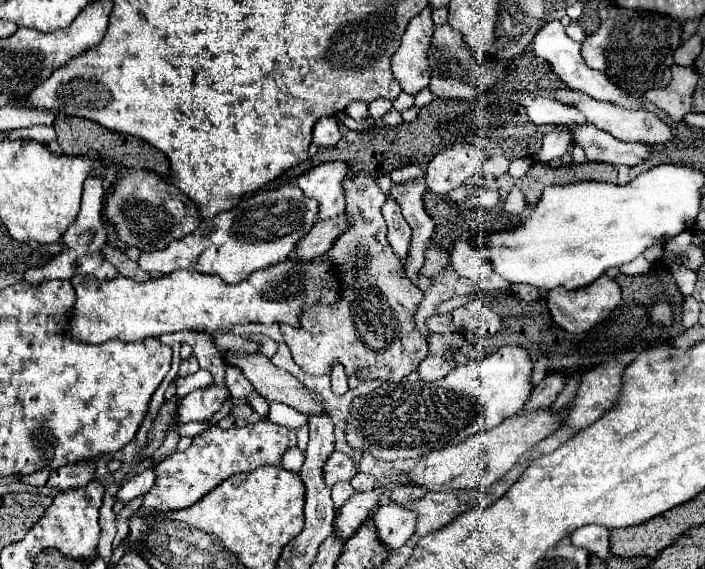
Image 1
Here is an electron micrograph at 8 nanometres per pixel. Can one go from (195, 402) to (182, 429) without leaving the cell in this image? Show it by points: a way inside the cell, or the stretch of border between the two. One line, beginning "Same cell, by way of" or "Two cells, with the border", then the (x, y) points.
Two cells, with the border (177, 424), (187, 423), (188, 421), (208, 421)

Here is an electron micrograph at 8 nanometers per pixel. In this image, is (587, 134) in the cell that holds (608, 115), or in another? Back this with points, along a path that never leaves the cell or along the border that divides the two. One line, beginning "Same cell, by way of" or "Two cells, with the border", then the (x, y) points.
Two cells, with the border (587, 124), (592, 124), (598, 127), (598, 129), (606, 130), (620, 141), (643, 143), (652, 147)

